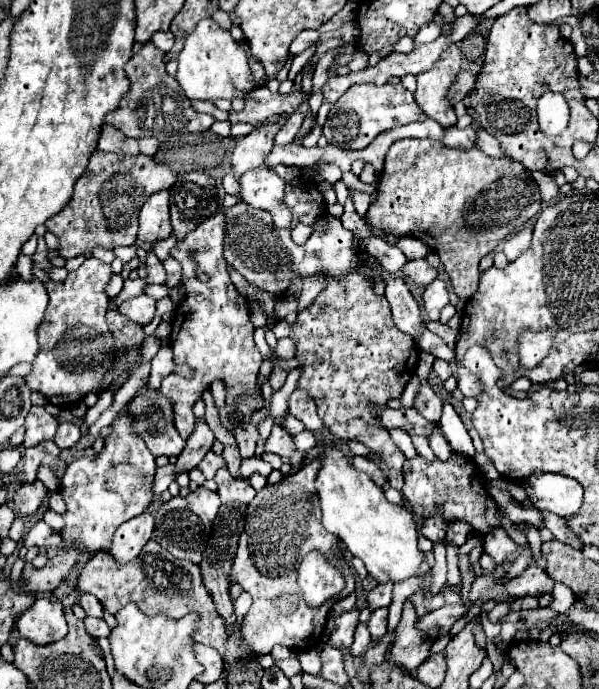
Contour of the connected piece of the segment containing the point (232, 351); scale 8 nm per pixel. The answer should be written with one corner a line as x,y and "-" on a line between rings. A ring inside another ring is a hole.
219,209
211,219
205,219
199,223
183,243
177,243
171,249
171,257
177,259
183,267
181,283
185,285
185,299
175,309
173,319
173,331
171,331
171,349
173,349
173,361
189,363
193,367
193,379
183,379
177,373
171,373
163,379
163,395
173,405
173,421
175,429
187,441
187,435
191,435
195,427
194,403
203,397
203,393
211,387
213,381
223,381
227,391
227,403
235,405
237,399
245,399
247,407
251,411
263,409
265,401
261,397
257,375
261,367
261,353
253,341
255,327
249,321
249,301
233,287
229,273
227,273
227,261
223,259
223,227
225,227
225,215
-
191,251
195,253
195,263
191,257
-
201,269
209,275
207,283
201,283
195,279
195,271

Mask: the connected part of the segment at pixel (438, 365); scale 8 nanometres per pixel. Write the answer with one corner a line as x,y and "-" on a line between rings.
435,359
433,371
437,373
437,377
439,377
441,381
445,381
445,379
449,379
449,377
453,375
453,367
451,367
451,363
447,363
447,361
443,361
443,359

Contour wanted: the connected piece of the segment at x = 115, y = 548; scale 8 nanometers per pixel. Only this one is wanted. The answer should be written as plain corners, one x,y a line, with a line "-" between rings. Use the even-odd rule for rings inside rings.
149,513
137,515
135,519
129,519
127,523
119,525
111,541
111,557
119,563
131,563
131,559
135,559
141,553
143,545
151,539
153,529
155,517

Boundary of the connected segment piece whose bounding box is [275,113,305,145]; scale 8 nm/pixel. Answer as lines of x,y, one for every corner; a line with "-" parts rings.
293,113
287,123
281,127
281,131
275,135
275,145
287,145
295,139
295,135
299,133
301,129
301,123
305,119
305,113

